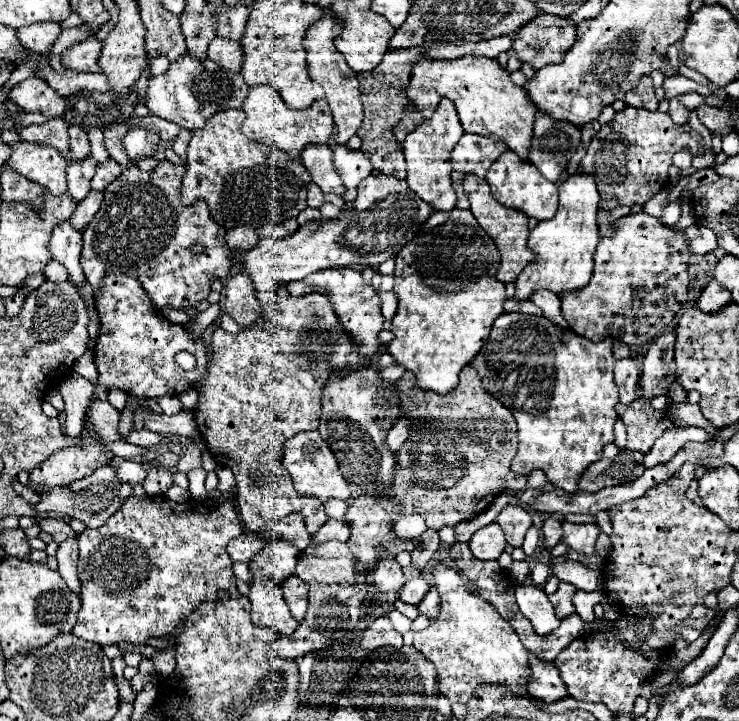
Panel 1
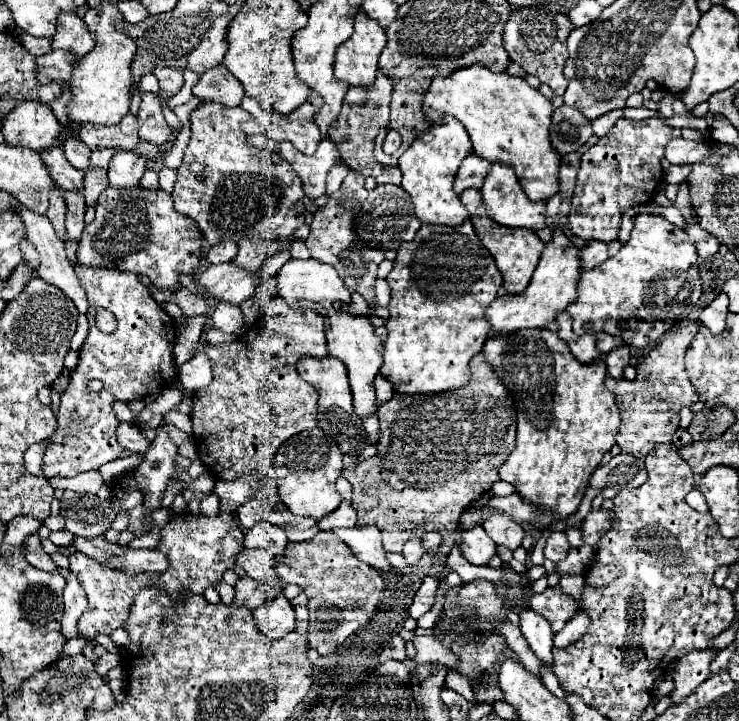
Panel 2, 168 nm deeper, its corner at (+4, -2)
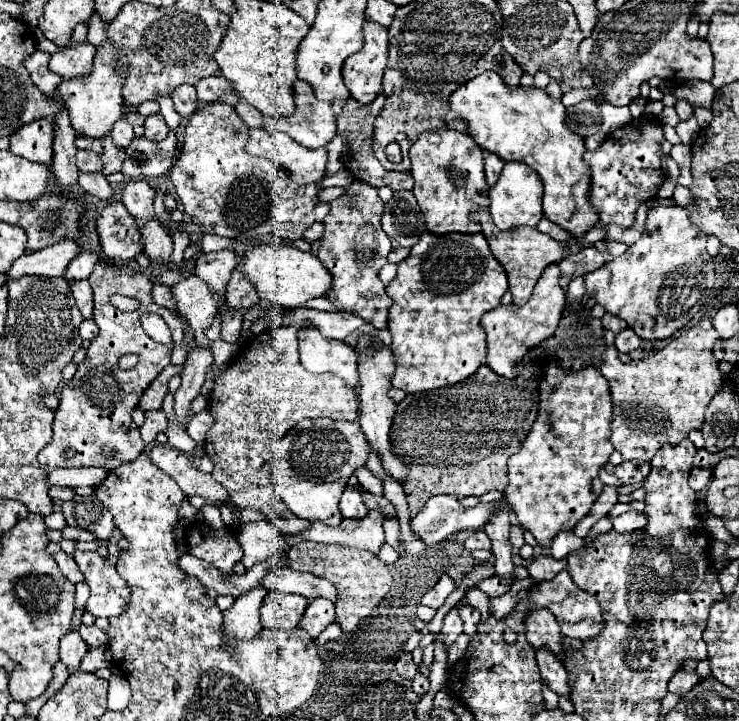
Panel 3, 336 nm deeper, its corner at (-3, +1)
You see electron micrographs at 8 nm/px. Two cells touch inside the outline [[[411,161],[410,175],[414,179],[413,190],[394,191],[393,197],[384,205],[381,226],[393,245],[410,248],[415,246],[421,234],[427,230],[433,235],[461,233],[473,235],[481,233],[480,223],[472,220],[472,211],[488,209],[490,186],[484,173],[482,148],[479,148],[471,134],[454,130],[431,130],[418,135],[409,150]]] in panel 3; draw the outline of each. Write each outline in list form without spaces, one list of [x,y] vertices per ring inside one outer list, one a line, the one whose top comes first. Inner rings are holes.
[[[431,130],[418,135],[409,150],[411,161],[410,175],[414,179],[413,196],[419,204],[426,230],[433,235],[447,235],[461,233],[473,235],[481,233],[480,223],[472,220],[472,211],[488,209],[490,186],[484,173],[484,158],[482,148],[479,148],[471,134],[464,134],[454,130]]]
[[[394,191],[393,197],[384,205],[381,226],[393,245],[410,248],[419,242],[421,234],[426,230],[426,225],[412,191]]]

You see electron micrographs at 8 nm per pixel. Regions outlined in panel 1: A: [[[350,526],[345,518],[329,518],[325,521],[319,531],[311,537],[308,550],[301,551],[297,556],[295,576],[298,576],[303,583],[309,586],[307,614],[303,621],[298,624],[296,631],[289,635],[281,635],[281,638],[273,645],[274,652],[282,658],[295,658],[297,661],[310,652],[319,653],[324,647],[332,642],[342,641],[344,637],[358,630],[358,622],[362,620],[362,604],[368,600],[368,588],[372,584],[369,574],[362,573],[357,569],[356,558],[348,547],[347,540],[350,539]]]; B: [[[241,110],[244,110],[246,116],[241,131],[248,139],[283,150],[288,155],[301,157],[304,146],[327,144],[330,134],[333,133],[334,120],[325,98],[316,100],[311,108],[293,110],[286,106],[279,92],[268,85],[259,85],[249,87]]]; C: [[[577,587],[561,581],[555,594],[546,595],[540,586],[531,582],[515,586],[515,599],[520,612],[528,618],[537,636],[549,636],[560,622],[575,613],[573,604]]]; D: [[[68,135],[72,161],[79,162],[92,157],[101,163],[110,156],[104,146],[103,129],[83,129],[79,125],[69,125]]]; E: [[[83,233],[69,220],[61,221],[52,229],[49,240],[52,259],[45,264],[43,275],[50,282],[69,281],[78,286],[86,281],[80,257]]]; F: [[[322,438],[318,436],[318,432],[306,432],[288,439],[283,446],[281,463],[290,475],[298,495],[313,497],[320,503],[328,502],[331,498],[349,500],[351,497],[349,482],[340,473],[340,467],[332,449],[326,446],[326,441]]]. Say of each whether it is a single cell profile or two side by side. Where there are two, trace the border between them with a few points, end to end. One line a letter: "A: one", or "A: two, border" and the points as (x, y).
A: two, border (346, 543), (338, 539), (328, 539), (308, 550)
B: one
C: two, border (548, 595), (547, 599), (552, 606), (552, 611), (560, 621)
D: two, border (85, 129), (85, 134), (89, 140), (91, 156)
E: two, border (52, 259), (57, 259), (65, 267), (69, 280)
F: one

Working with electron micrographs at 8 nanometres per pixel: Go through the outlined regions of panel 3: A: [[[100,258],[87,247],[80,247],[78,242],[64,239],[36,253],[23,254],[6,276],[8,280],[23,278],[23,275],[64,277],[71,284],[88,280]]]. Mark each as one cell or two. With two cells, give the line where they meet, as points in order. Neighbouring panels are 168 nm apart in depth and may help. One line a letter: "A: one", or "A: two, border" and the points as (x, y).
A: two, border (80, 247), (67, 264), (64, 276)

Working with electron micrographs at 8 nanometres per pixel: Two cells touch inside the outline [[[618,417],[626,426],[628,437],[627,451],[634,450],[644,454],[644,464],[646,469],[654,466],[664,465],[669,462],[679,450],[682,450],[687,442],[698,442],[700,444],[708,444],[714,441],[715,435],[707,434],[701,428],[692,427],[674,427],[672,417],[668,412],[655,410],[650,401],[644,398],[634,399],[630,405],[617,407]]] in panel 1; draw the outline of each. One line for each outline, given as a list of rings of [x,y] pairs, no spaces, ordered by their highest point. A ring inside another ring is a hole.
[[[644,398],[634,399],[630,405],[620,404],[617,413],[626,426],[627,451],[634,450],[642,454],[650,452],[656,439],[674,427],[668,412],[655,410],[650,401]]]
[[[672,427],[670,431],[664,432],[661,438],[657,438],[650,452],[644,454],[646,469],[654,466],[664,465],[669,462],[679,450],[682,450],[687,442],[698,442],[708,444],[714,441],[715,435],[707,434],[701,428]]]

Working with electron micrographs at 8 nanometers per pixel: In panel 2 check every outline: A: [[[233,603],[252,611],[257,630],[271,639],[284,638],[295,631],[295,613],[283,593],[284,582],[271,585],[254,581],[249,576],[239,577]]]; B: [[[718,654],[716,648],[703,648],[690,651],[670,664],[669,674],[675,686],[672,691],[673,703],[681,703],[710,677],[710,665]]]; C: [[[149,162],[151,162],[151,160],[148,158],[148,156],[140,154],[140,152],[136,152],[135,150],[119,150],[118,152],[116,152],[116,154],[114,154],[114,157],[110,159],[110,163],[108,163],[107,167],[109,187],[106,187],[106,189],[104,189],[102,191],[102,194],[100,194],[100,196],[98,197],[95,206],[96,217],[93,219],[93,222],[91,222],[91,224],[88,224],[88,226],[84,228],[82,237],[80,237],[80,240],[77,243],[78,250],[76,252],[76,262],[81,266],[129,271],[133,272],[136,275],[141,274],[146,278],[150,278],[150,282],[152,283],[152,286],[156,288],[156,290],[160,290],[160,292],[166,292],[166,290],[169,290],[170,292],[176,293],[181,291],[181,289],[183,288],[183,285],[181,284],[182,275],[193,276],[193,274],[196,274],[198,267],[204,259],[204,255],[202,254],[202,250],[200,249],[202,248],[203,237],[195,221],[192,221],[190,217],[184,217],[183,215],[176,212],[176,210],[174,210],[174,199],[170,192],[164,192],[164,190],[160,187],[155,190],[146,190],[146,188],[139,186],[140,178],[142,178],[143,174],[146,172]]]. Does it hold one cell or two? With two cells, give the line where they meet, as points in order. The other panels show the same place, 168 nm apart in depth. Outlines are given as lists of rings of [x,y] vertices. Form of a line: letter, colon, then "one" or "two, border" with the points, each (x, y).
A: two, border (282, 593), (279, 592), (275, 596), (268, 597), (252, 611)
B: one
C: two, border (109, 186), (117, 188), (138, 186)

